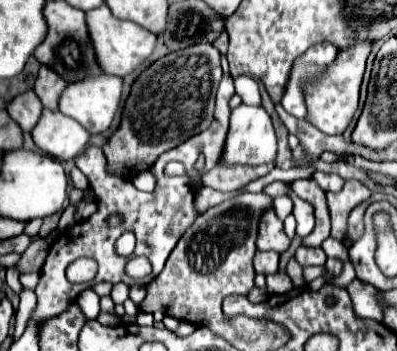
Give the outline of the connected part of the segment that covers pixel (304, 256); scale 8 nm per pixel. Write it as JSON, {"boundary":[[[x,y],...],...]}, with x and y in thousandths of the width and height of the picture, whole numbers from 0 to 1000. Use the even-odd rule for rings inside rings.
{"boundary":[[[758,698],[743,721],[743,738],[763,755],[763,761],[778,761],[778,755],[819,755],[824,744],[824,726],[809,704],[768,704]]]}

